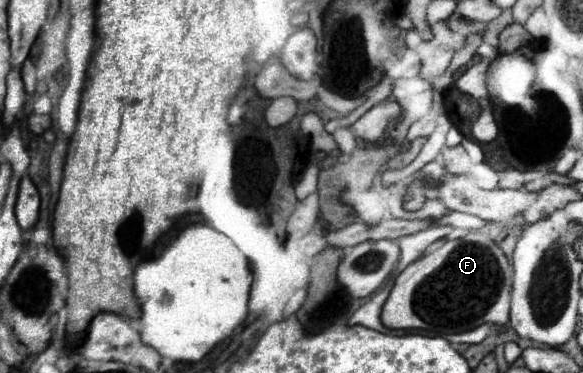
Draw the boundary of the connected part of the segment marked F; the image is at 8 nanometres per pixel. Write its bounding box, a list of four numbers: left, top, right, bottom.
[381,233,513,335]

